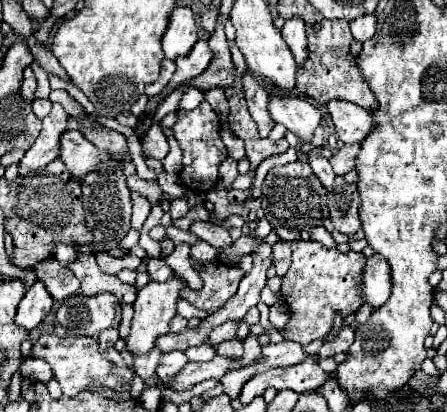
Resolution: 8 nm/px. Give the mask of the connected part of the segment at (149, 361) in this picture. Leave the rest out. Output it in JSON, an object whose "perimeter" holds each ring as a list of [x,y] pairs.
{"perimeter":[[[156,347],[156,349],[152,349],[152,353],[146,353],[144,357],[136,357],[134,359],[134,371],[136,371],[136,375],[142,377],[142,379],[154,377],[156,365],[160,361],[160,355],[162,355],[162,351]]]}

